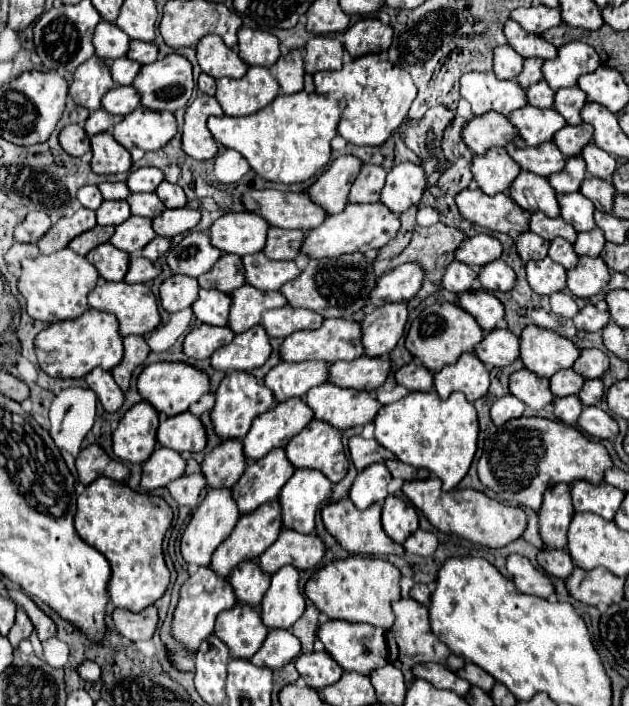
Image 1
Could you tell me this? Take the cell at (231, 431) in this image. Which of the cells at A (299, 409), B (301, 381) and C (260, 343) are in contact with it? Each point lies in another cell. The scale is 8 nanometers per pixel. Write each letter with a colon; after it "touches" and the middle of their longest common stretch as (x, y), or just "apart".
A: touches (256, 417)
B: touches (270, 390)
C: touches (238, 370)

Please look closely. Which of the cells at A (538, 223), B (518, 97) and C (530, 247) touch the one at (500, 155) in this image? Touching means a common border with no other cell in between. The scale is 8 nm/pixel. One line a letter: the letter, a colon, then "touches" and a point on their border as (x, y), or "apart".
A: apart
B: apart
C: apart

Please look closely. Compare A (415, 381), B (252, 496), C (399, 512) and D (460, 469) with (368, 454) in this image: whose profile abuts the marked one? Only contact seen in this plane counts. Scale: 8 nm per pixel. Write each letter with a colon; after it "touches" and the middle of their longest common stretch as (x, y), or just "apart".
A: apart
B: apart
C: apart
D: touches (384, 447)

